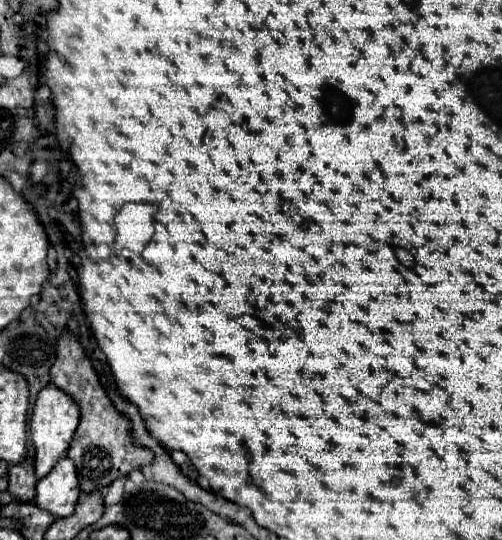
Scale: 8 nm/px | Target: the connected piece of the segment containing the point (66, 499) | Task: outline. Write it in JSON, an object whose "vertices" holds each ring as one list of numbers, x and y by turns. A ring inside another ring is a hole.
{"vertices":[[60,458,60,462,50,470,48,476,38,480,36,486,36,506,52,512,56,518,74,514,80,496,78,476,74,462,70,458]]}

